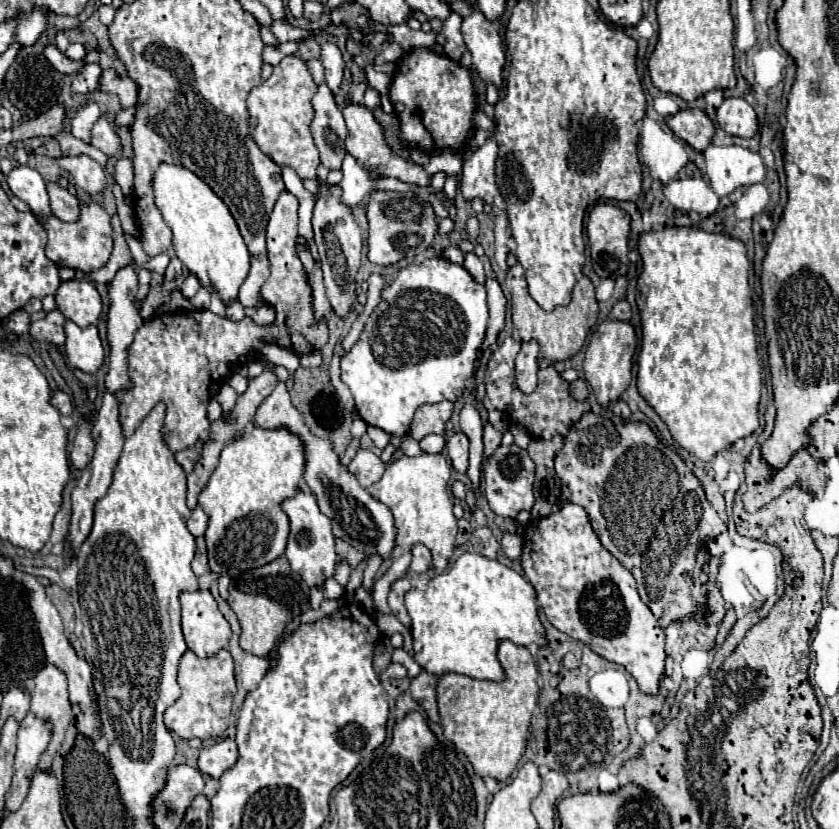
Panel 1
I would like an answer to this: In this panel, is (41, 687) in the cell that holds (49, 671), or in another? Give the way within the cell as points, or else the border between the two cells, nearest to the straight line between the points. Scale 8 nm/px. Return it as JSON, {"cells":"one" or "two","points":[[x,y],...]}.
{"cells":"one","points":[[43,678]]}

